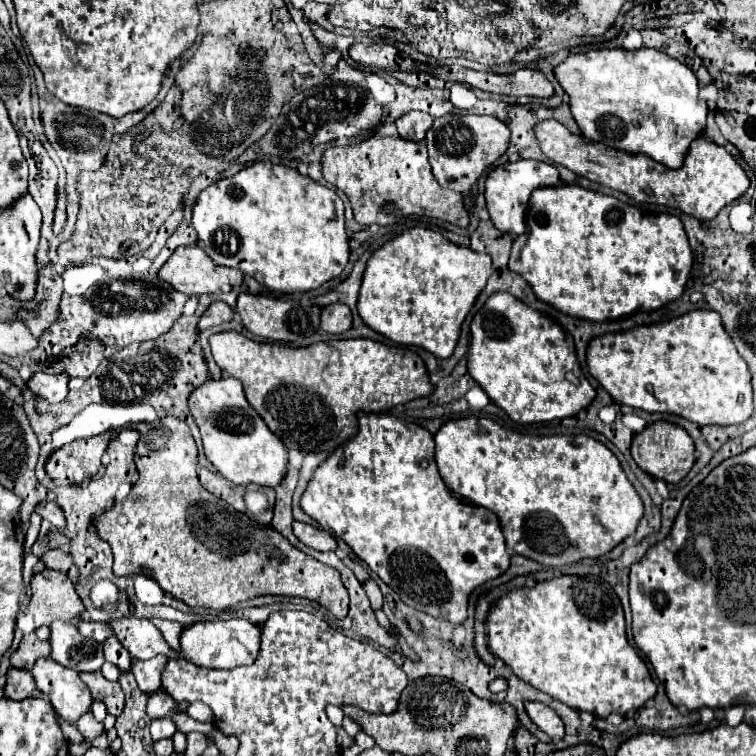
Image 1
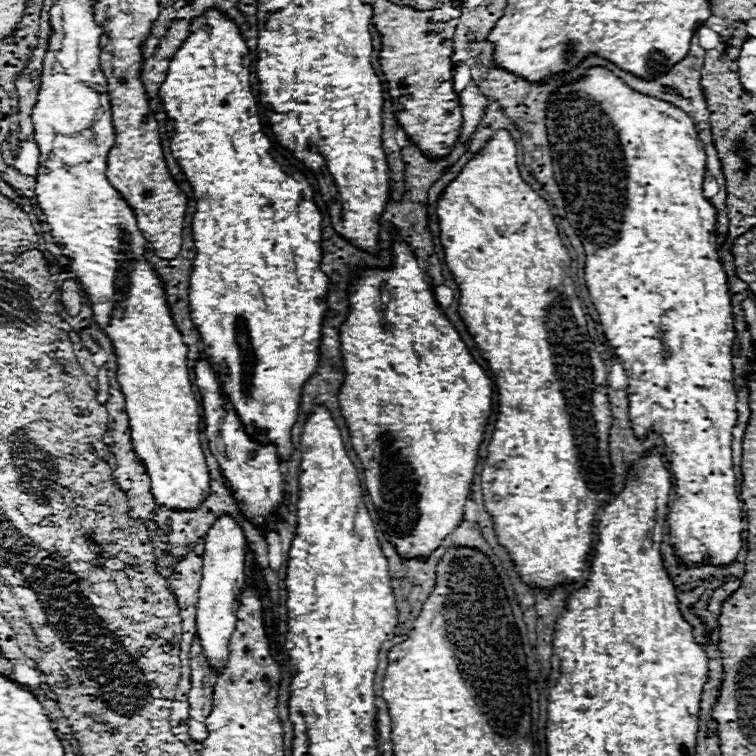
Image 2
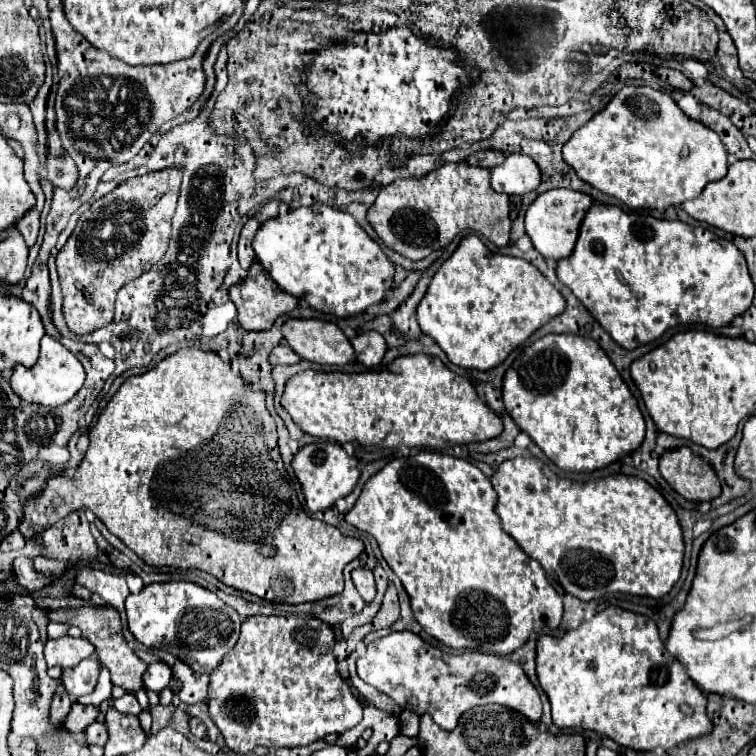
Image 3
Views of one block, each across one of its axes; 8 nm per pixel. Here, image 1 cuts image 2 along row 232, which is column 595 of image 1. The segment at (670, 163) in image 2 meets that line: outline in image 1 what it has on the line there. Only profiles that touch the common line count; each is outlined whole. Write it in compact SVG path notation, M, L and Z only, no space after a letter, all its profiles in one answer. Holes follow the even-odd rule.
M560 576L538 582L532 588L508 592L488 612L486 628L488 648L494 656L502 658L520 680L540 688L574 710L584 710L598 718L606 718L612 712L632 714L656 694L656 684L646 664L626 640L622 604L612 586L598 576Z

